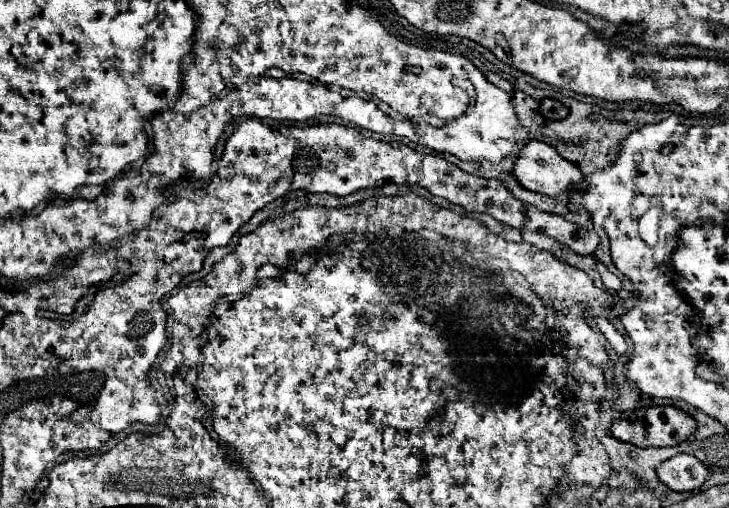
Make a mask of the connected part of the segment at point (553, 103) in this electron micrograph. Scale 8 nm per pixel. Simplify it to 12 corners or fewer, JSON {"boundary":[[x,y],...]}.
{"boundary":[[545,98],[541,114],[547,120],[567,118],[569,108],[559,100]]}

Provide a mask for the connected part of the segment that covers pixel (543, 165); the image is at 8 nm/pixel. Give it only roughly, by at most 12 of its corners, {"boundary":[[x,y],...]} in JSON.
{"boundary":[[541,140],[515,162],[517,182],[545,196],[583,182],[581,170]]}

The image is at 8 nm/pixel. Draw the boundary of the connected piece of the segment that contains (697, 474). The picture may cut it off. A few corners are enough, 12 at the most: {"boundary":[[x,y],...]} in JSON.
{"boundary":[[677,454],[657,466],[663,484],[695,492],[709,470],[693,454]]}

